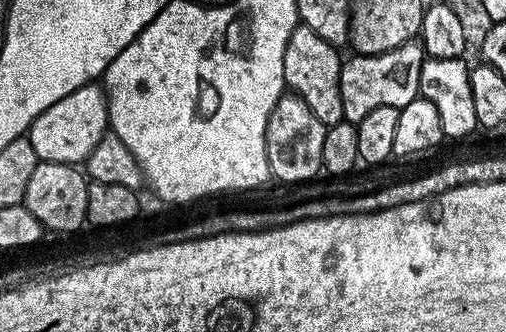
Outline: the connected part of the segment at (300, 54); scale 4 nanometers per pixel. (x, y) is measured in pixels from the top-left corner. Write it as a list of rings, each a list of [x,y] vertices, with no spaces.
[[[300,23],[299,27],[293,30],[293,34],[289,34],[289,42],[285,46],[284,85],[294,95],[302,98],[305,106],[309,106],[309,110],[313,110],[313,118],[328,126],[344,123],[341,110],[342,69],[340,49],[325,42],[325,38],[317,38],[317,34],[309,30],[309,26]]]

